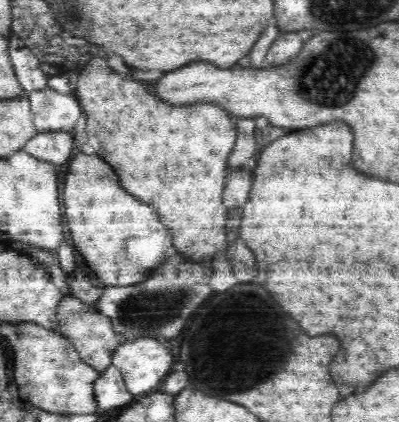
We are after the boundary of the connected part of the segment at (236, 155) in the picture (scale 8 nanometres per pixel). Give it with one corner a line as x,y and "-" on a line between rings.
238,118
235,125
237,140
231,149
231,153
227,156
227,168
229,170
244,169
252,172
256,165
254,159
257,156
256,138
254,137
257,118

